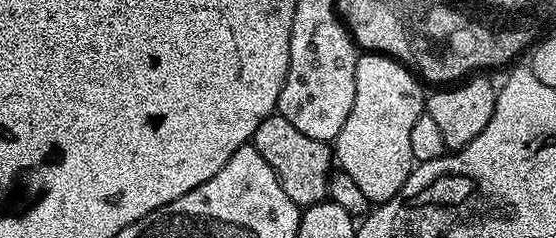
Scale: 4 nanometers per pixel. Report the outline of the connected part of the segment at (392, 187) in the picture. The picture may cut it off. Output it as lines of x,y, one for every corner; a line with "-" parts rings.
378,53
360,54
355,74
353,109
349,109
349,117
345,117
345,125
341,125
341,133
333,141
333,155
341,170
353,177
353,182
372,204
389,202
411,176
413,160
409,136
417,117
425,114
425,91
419,86
420,80
397,59

